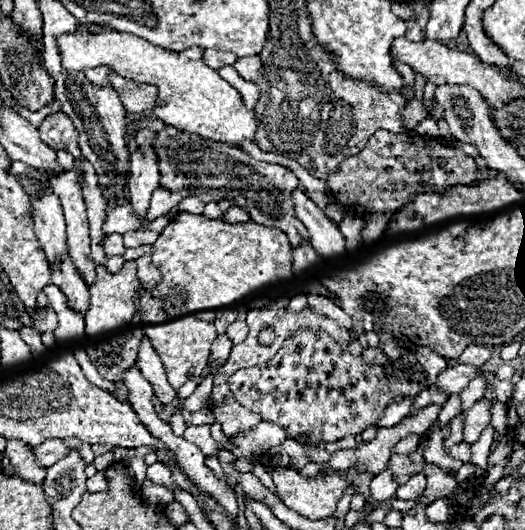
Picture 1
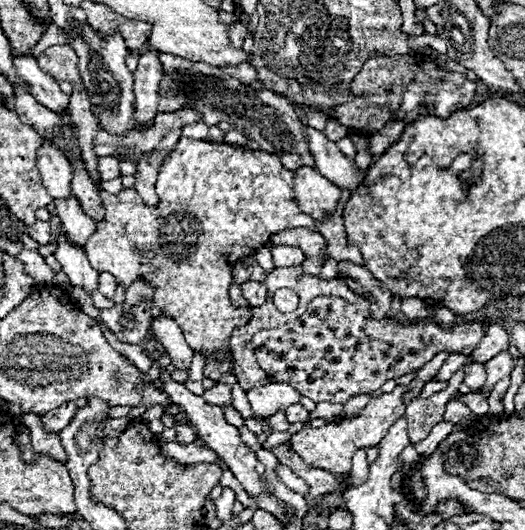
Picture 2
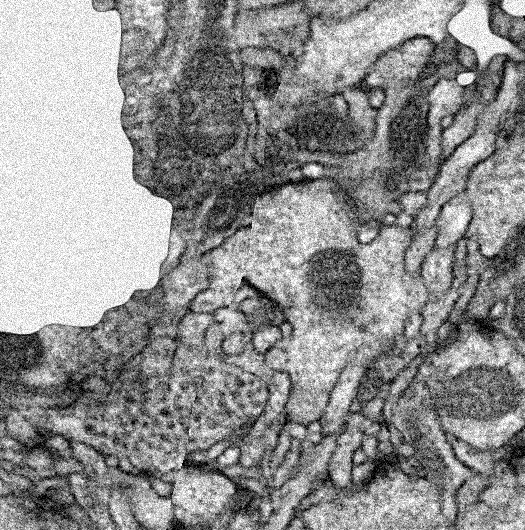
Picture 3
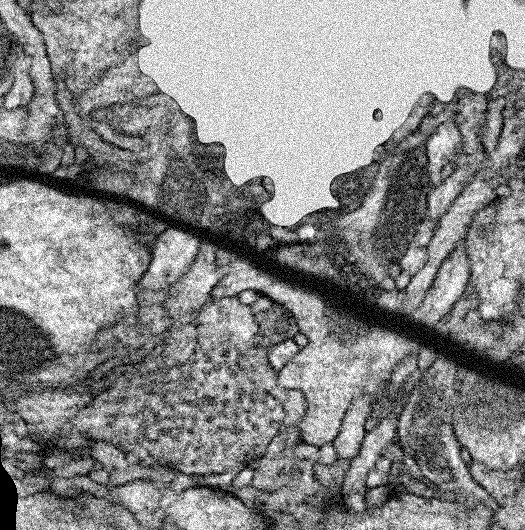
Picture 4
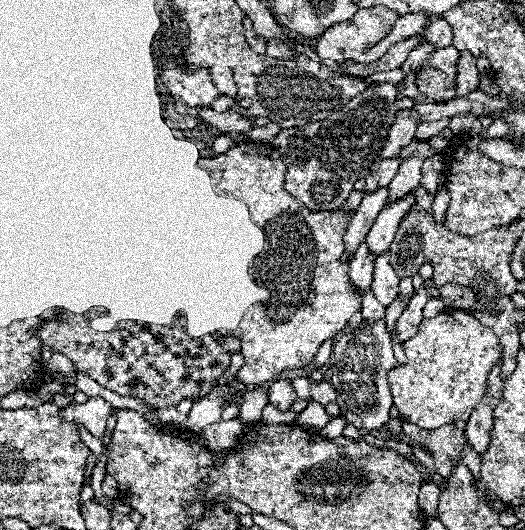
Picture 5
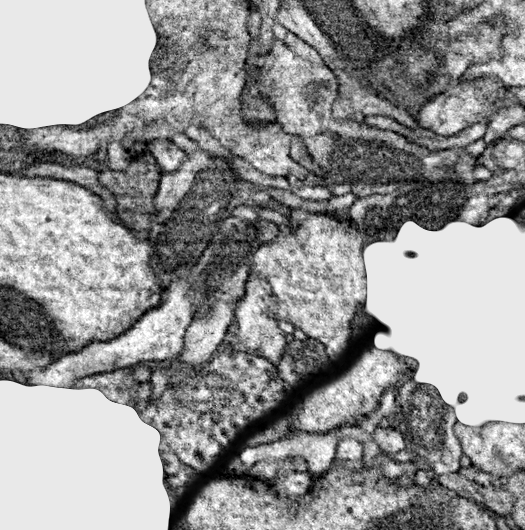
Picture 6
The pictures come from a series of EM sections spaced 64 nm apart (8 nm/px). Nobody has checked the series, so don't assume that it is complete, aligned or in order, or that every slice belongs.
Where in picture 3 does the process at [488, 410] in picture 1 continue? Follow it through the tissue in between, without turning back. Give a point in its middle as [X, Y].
[3, 454]

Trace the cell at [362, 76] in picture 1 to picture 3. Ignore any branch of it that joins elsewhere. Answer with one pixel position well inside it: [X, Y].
[143, 4]

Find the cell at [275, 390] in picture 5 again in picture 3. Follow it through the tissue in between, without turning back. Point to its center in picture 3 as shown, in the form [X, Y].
[345, 394]

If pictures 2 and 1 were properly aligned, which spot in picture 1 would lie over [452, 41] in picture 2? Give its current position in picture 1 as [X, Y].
[454, 122]

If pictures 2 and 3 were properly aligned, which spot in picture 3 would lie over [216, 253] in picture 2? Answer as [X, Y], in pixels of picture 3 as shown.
[301, 295]

